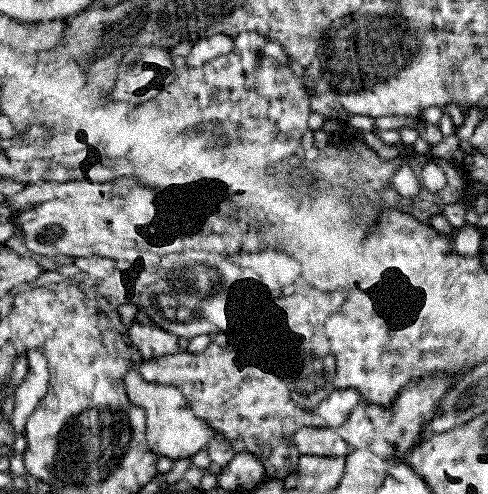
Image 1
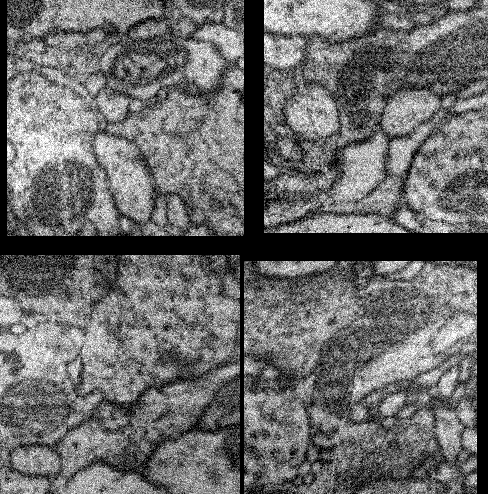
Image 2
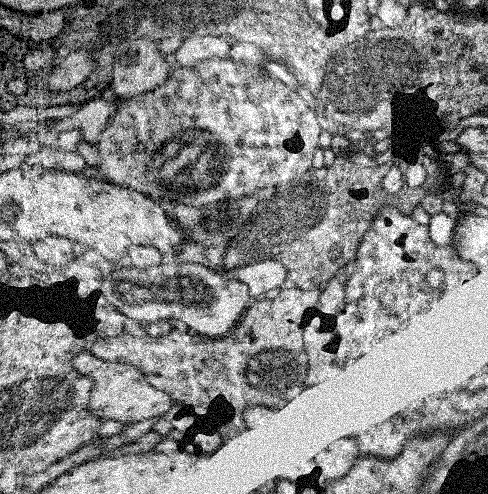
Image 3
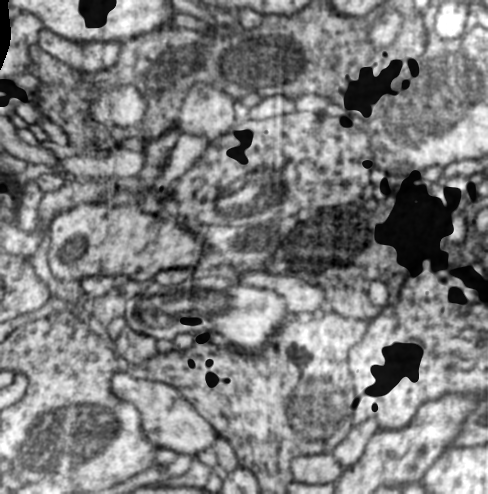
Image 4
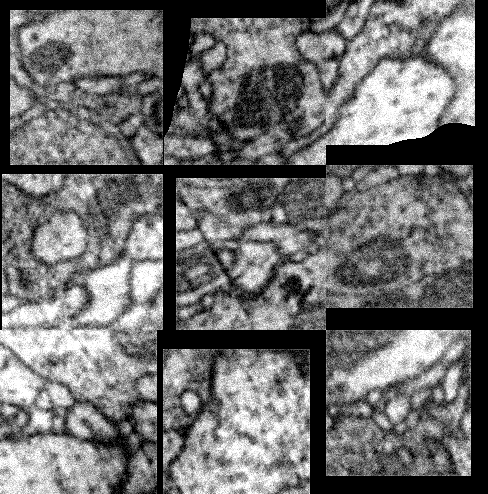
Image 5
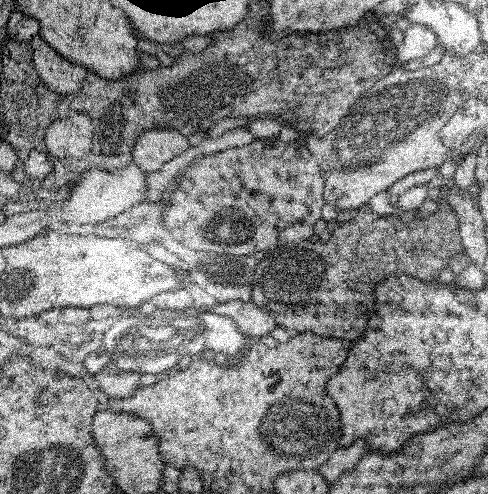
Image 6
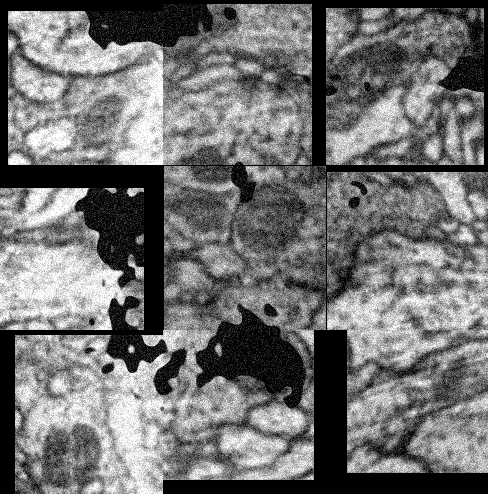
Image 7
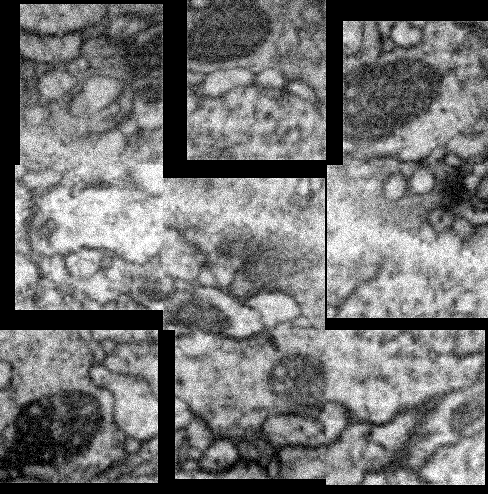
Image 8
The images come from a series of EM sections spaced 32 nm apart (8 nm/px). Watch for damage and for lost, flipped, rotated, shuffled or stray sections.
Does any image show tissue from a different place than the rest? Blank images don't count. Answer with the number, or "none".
none

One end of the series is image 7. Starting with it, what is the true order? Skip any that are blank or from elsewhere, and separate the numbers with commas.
7, 6, 2, 5, 4, 1, 3, 8

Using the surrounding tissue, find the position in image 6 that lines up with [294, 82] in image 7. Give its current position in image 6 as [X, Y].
[316, 134]

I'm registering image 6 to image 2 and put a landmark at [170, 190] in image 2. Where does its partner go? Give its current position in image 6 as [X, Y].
[189, 461]

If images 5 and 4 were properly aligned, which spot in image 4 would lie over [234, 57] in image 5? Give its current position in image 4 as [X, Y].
[32, 396]

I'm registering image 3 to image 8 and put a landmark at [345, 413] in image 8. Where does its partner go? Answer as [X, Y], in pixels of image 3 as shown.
[352, 449]

